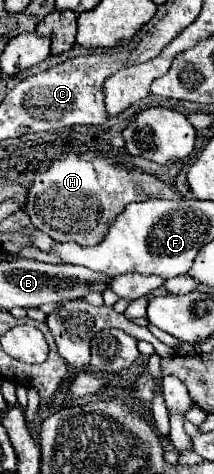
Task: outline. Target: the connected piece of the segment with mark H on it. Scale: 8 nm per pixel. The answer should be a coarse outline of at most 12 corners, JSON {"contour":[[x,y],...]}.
{"contour":[[104,156],[40,170],[24,210],[52,240],[94,246],[130,202],[180,196]]}

